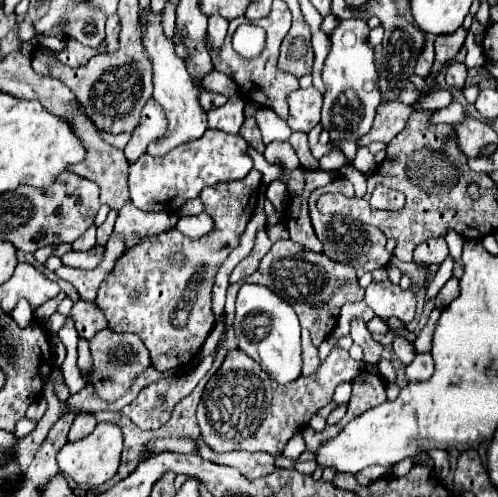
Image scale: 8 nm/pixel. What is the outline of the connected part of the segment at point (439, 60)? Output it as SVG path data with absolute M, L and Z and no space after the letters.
M460 27L452 35L440 35L436 39L436 43L434 43L434 47L436 47L436 63L432 67L432 73L438 73L440 65L452 61L452 57L460 51L460 47L464 43L464 37L466 37L466 29Z

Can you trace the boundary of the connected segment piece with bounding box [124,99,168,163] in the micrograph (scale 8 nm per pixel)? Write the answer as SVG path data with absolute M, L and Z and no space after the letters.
M150 99L150 101L144 105L140 123L138 123L138 127L134 129L132 139L128 141L128 145L126 145L126 149L124 149L124 155L126 155L128 163L134 163L140 155L144 155L144 153L146 153L146 147L148 147L154 139L160 139L160 137L164 135L164 131L168 129L166 125L168 125L168 121L164 119L164 109L162 109L154 99Z

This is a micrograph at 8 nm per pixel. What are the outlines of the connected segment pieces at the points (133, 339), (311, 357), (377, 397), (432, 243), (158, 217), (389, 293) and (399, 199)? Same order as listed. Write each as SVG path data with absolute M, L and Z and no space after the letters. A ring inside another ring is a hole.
M102 329L94 339L92 339L92 369L88 373L82 371L82 379L86 381L86 385L96 387L96 393L100 395L100 399L112 403L116 399L120 399L122 395L128 393L128 389L132 387L136 375L140 375L142 371L146 371L150 367L150 355L148 349L144 345L144 341L136 335L136 333L114 333L112 329ZM118 343L132 343L134 351L136 351L136 359L132 359L128 363L128 357L121 357L116 360L113 359L113 354Z
M302 331L302 375L308 377L312 375L320 365L318 359L318 349L312 345L308 331Z
M362 371L354 383L352 383L352 397L348 401L348 413L344 415L344 425L348 421L352 421L356 415L380 405L386 401L386 393L384 393L384 379L380 375L374 373L366 373Z
M442 237L438 239L428 239L422 245L416 247L414 251L414 261L416 263L428 263L428 265L440 265L448 255L448 245Z
M128 199L124 207L120 209L120 215L116 219L114 231L122 231L126 235L126 247L132 247L136 241L136 235L156 235L164 233L166 229L172 229L176 225L179 216L175 213L168 214L165 211L143 212Z
M390 281L384 283L370 283L366 287L364 301L368 307L380 317L400 317L400 321L410 323L416 309L416 299L412 291L402 291L398 285L392 285Z
M376 185L372 192L371 200L376 200L372 205L378 209L402 209L404 207L404 195L396 189L384 187L384 185Z

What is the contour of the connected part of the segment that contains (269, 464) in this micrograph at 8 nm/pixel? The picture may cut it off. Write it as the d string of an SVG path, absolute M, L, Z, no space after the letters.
M196 439L200 445L198 455L202 459L208 459L212 463L218 465L228 465L228 467L236 467L240 469L240 473L248 479L258 479L264 475L270 475L272 471L276 471L276 457L266 455L266 453L246 453L246 451L232 451L232 453L216 453L212 451L206 443L202 443L202 439Z

